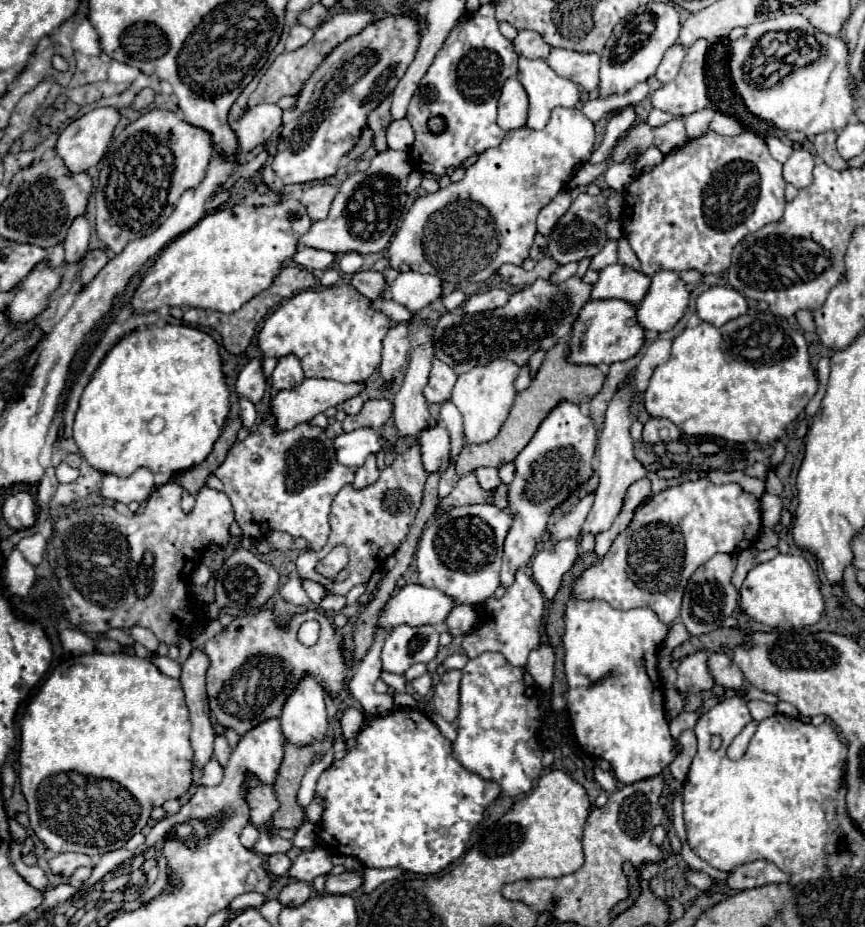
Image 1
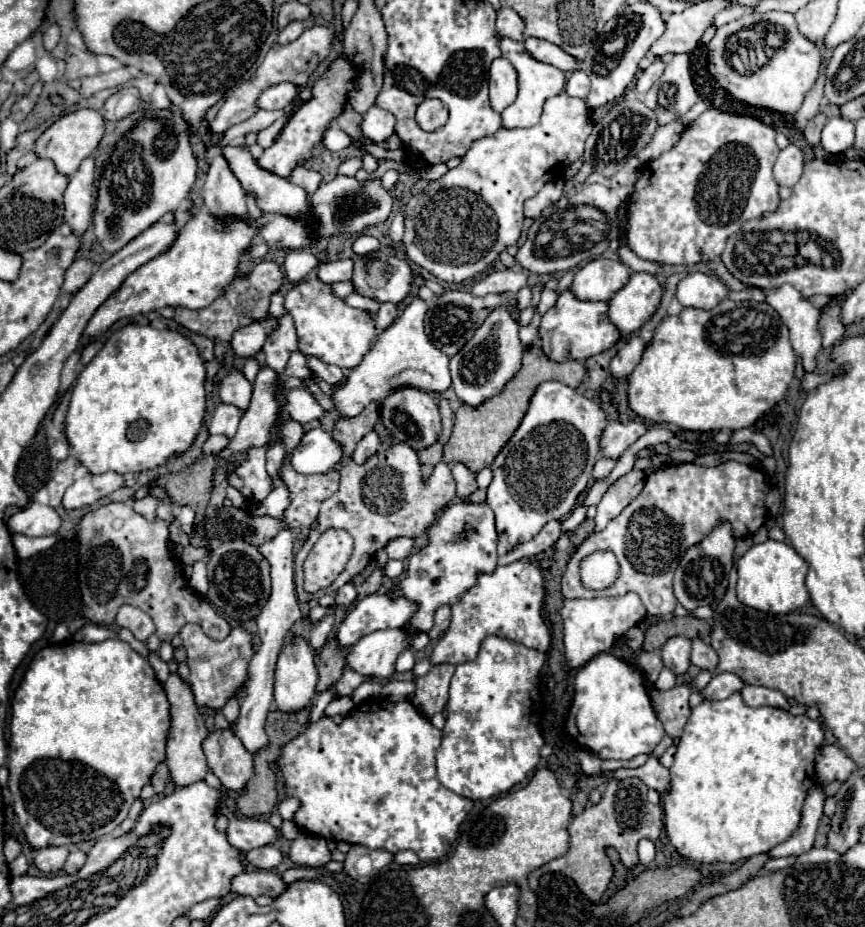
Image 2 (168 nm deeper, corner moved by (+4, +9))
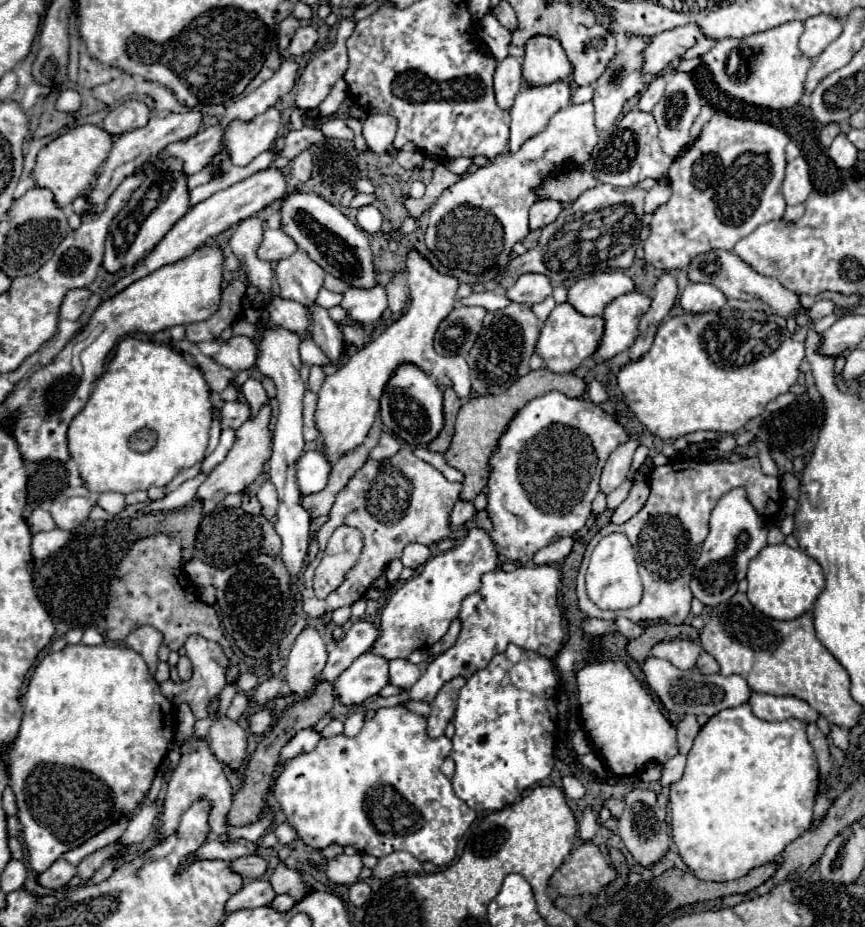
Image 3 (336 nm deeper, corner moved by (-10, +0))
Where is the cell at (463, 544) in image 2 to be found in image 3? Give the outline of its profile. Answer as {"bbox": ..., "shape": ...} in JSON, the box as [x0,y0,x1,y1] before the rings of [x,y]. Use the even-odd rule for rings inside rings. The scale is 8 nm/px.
{"bbox":[371,524,501,660],"shape":[[[473,524],[459,546],[451,548],[443,556],[427,560],[419,576],[409,578],[403,586],[393,590],[379,622],[383,634],[375,640],[371,650],[387,660],[395,660],[409,658],[411,652],[433,646],[445,636],[449,624],[459,616],[461,602],[471,596],[471,592],[479,590],[481,576],[485,572],[497,570],[499,566],[501,564],[495,542],[481,526]]]}

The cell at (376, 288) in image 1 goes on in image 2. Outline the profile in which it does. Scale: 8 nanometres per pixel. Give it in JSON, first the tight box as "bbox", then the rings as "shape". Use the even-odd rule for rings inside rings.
{"bbox":[317,261,353,283],"shape":[[[321,261],[317,265],[317,279],[323,283],[337,283],[337,281],[349,281],[349,275],[353,271],[353,261],[335,261],[335,263],[325,263]]]}

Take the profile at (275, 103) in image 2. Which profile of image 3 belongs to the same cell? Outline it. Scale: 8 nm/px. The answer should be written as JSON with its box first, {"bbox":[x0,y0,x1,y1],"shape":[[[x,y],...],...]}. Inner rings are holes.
{"bbox":[295,16,355,110],"shape":[[[347,16],[339,22],[341,32],[337,36],[335,46],[317,52],[307,68],[301,72],[297,80],[297,94],[295,94],[295,106],[299,110],[309,110],[319,106],[319,102],[325,100],[333,84],[345,74],[347,70],[347,48],[345,42],[351,36],[355,28],[353,16]]]}

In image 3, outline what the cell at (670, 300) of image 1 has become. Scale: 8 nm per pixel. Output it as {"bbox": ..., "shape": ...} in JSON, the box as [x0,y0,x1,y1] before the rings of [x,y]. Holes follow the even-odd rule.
{"bbox":[593,290,651,358],"shape":[[[637,290],[615,298],[603,312],[605,334],[593,358],[613,358],[631,348],[639,336],[639,320],[649,306],[651,298]]]}

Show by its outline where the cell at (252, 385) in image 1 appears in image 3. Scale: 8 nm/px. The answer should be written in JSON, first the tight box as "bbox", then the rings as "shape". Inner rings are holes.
{"bbox":[221,402,251,428],"shape":[[[225,402],[225,406],[221,408],[223,420],[221,420],[221,428],[239,428],[243,422],[249,420],[251,410],[247,404],[243,402]]]}

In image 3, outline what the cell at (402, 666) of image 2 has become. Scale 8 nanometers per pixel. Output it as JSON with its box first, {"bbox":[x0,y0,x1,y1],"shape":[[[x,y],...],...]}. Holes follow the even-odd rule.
{"bbox":[389,660,421,688],"shape":[[[391,660],[389,664],[389,678],[391,684],[401,688],[411,688],[421,676],[421,670],[417,664],[411,664],[409,660]]]}

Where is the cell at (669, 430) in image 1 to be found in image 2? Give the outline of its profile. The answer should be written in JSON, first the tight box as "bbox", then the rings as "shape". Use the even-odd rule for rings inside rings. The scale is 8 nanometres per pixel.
{"bbox":[599,421,647,459],"shape":[[[609,421],[609,425],[605,427],[605,431],[601,435],[601,441],[599,441],[601,457],[617,459],[645,431],[647,431],[647,427],[643,423],[639,423],[639,421],[629,421],[629,423]]]}

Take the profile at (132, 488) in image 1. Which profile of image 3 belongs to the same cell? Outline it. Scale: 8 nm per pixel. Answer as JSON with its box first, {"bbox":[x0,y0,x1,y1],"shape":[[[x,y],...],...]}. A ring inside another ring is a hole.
{"bbox":[51,496,95,530],"shape":[[[77,496],[77,498],[69,498],[65,502],[65,506],[53,504],[51,506],[51,516],[61,530],[73,530],[79,524],[85,524],[89,520],[89,512],[91,512],[93,506],[95,506],[93,498]]]}

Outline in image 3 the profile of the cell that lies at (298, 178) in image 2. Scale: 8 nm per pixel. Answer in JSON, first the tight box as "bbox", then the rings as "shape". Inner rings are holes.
{"bbox":[293,150,313,184],"shape":[[[305,150],[293,158],[293,178],[297,178],[301,184],[305,184],[311,180],[311,174],[313,174],[313,158]]]}

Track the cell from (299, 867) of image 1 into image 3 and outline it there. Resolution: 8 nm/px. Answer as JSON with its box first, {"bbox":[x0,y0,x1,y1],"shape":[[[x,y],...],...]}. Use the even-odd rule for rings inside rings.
{"bbox":[325,854,363,884],"shape":[[[341,854],[337,858],[325,860],[325,874],[335,884],[351,884],[351,882],[355,882],[361,868],[363,868],[363,864],[361,864],[359,854],[355,854],[355,856]]]}

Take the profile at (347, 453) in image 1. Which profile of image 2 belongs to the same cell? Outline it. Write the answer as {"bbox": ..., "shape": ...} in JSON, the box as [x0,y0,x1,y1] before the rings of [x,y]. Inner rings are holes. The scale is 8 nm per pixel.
{"bbox":[289,429,341,475],"shape":[[[311,429],[289,455],[291,467],[303,475],[317,475],[331,471],[341,459],[341,447],[323,429]]]}

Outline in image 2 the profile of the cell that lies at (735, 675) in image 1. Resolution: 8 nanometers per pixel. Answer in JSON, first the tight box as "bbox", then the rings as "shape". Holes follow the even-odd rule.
{"bbox":[691,639,717,671],"shape":[[[693,639],[691,663],[697,665],[699,669],[709,669],[709,671],[713,671],[713,667],[717,665],[717,653],[713,651],[713,647],[709,647],[707,641],[703,641],[703,639]]]}

